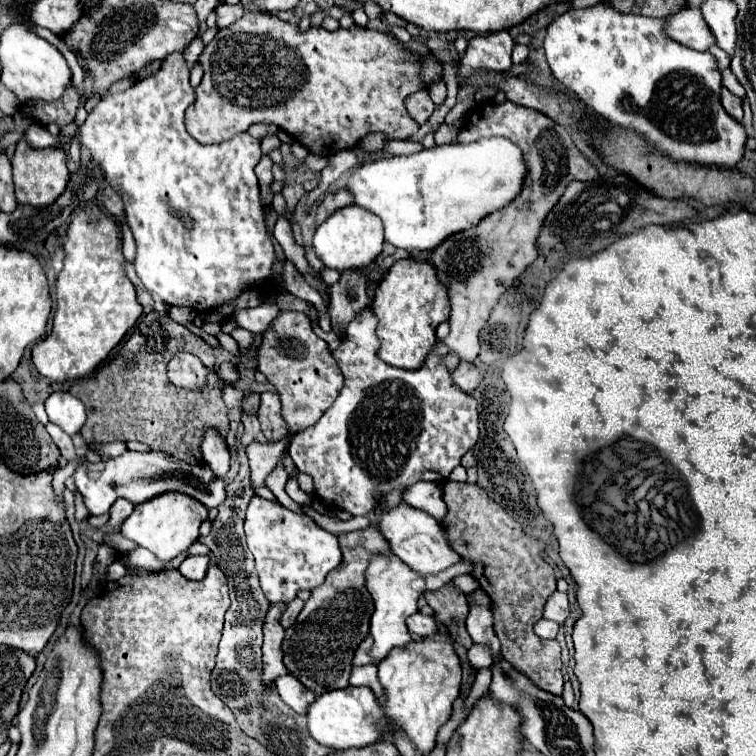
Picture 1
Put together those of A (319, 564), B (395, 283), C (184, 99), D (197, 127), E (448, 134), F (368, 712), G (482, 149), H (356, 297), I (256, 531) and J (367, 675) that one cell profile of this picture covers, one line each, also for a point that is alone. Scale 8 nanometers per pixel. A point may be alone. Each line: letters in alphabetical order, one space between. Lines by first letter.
A I
B
C
D
E
F
G
H
J

